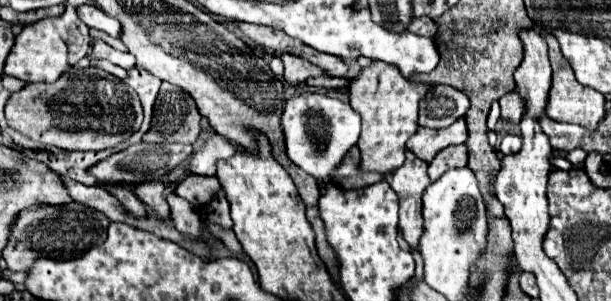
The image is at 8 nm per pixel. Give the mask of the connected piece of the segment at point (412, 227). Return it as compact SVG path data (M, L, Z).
M410 150L406 152L404 166L386 174L388 184L398 194L400 200L400 230L410 244L410 248L418 248L418 238L422 234L422 192L430 184L426 174L428 164Z

